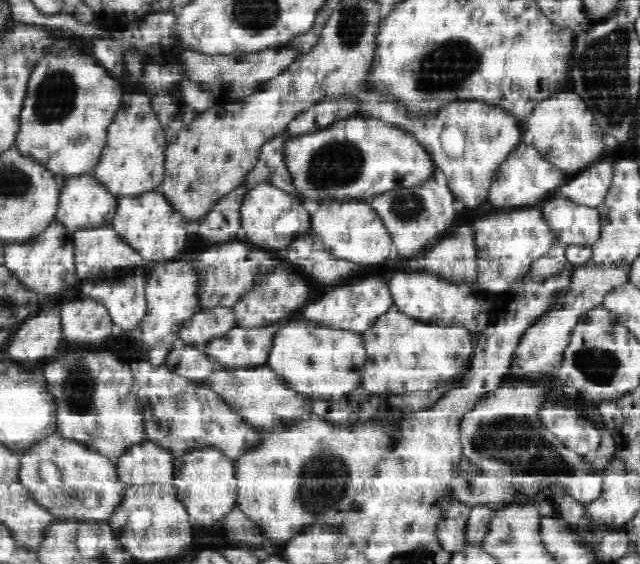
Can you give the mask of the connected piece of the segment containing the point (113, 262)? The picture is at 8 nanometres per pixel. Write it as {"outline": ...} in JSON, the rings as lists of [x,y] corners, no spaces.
{"outline":[[[102,224],[98,227],[81,227],[73,234],[75,250],[75,269],[78,278],[89,279],[94,282],[108,278],[112,268],[124,268],[142,265],[143,260],[137,250],[134,250],[127,242],[124,242],[119,234],[113,229],[113,225]]]}

